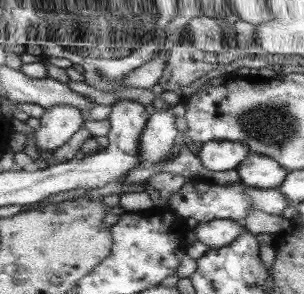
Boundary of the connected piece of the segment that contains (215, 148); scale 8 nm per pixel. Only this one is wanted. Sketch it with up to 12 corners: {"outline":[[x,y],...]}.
{"outline":[[210,141],[197,157],[211,171],[238,170],[251,152],[239,141]]}

